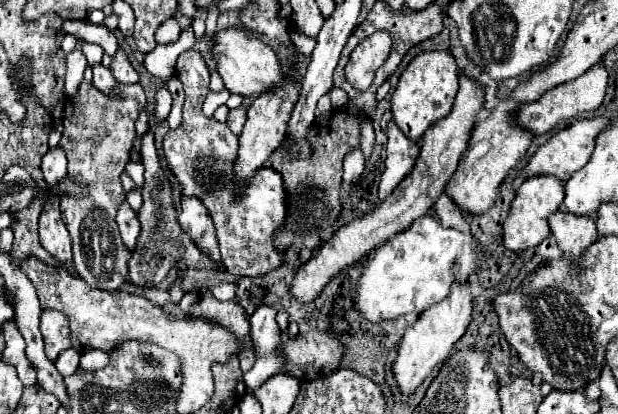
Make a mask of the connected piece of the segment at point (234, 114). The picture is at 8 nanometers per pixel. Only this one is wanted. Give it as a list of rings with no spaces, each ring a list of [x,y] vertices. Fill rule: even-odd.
[[[239,106],[239,108],[235,108],[235,110],[229,110],[227,126],[229,126],[229,130],[231,130],[235,136],[239,136],[239,134],[241,134],[245,114],[247,114],[247,108],[245,108],[245,106]]]

